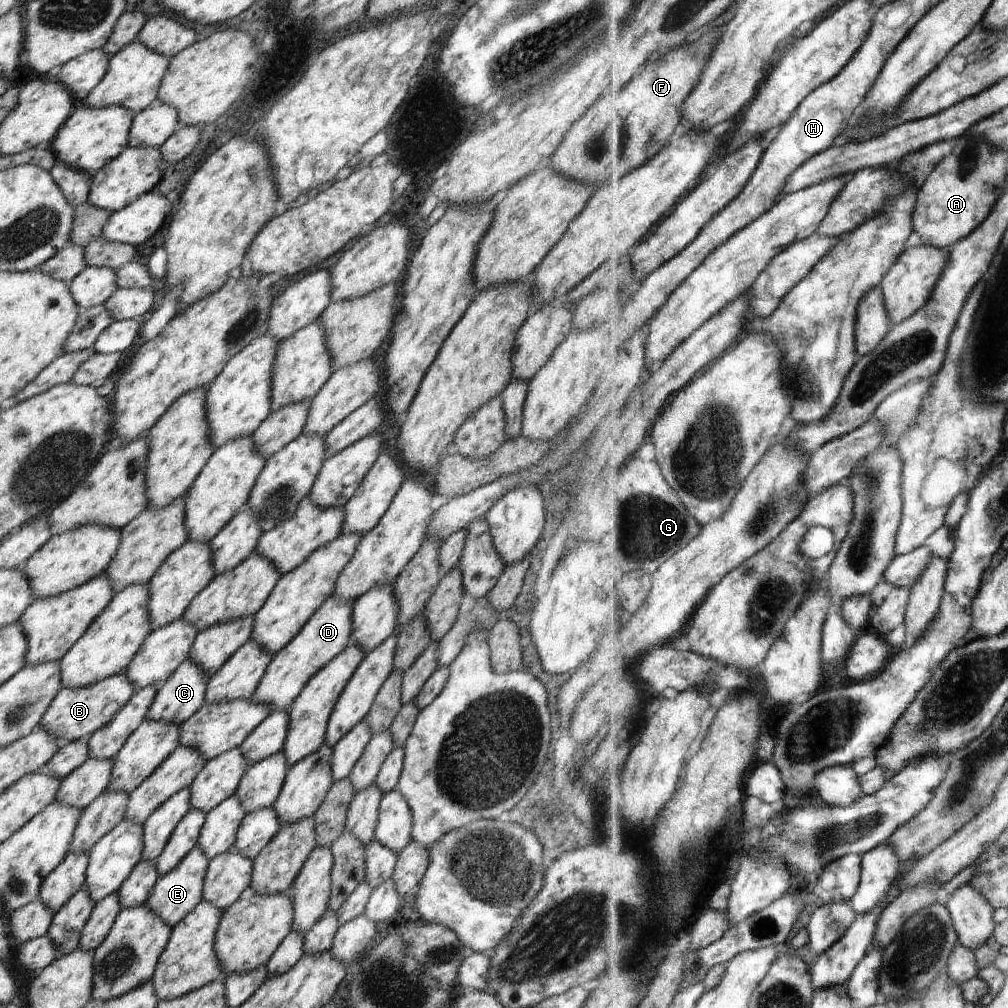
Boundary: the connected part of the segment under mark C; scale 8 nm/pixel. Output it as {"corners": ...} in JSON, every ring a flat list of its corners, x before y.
{"corners":[[188,658,162,682,145,720,182,725,206,703,208,676]]}

